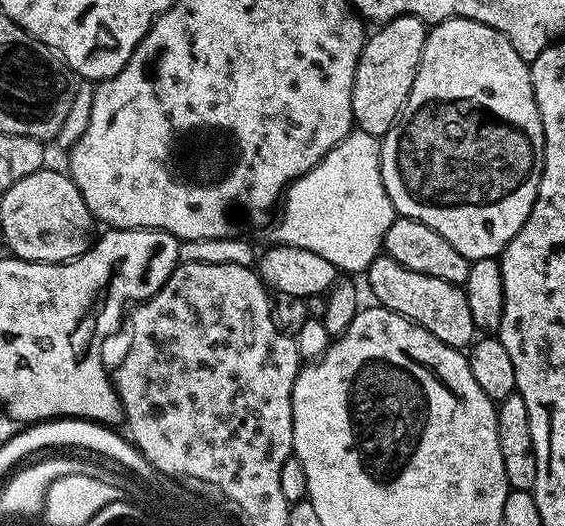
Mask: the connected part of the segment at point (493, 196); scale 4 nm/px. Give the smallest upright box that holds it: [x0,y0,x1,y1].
[380,18,545,258]

